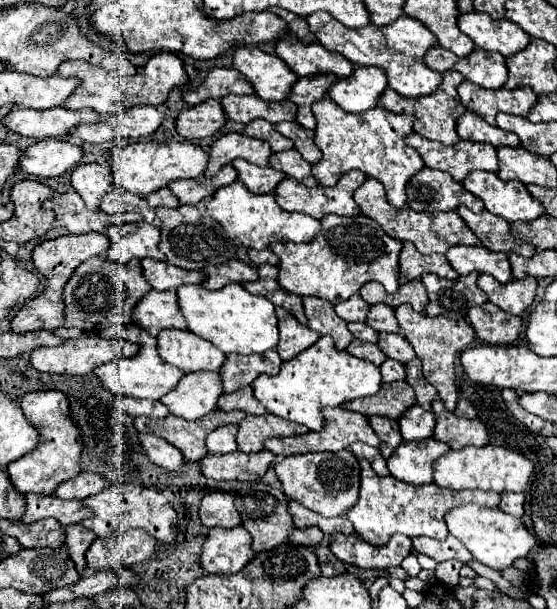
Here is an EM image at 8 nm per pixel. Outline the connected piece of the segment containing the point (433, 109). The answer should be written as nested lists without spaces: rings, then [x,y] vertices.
[[[447,70],[443,74],[443,82],[437,88],[435,94],[423,96],[423,98],[403,98],[401,94],[395,94],[395,90],[387,88],[381,94],[381,104],[395,112],[395,114],[411,114],[415,116],[415,132],[429,138],[429,140],[439,140],[443,144],[455,144],[459,142],[459,134],[457,134],[457,118],[465,112],[465,106],[459,102],[459,94],[457,94],[457,86],[463,82],[465,78],[455,72],[455,70]]]

